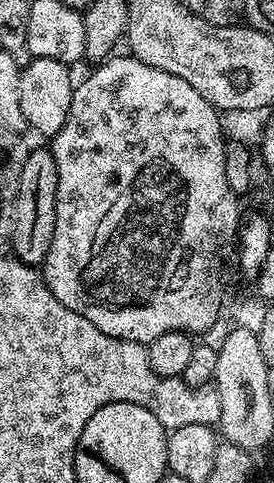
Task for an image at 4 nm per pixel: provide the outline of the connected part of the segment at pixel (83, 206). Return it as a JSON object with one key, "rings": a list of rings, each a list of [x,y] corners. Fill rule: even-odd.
{"rings":[[[111,55],[103,60],[82,82],[73,86],[71,109],[67,121],[52,137],[48,148],[54,155],[58,186],[56,187],[56,231],[52,235],[52,247],[48,247],[48,255],[40,266],[40,272],[46,286],[76,315],[88,319],[104,335],[112,335],[116,339],[135,341],[149,346],[150,342],[160,339],[160,335],[168,335],[172,331],[180,331],[191,335],[199,335],[210,329],[218,321],[218,312],[222,309],[222,296],[226,293],[226,260],[236,253],[236,242],[240,228],[238,217],[239,194],[232,191],[225,174],[225,151],[227,138],[222,138],[222,121],[219,110],[192,87],[192,83],[184,83],[176,75],[168,71],[160,71],[160,67],[148,67],[133,55],[118,57]]]}

